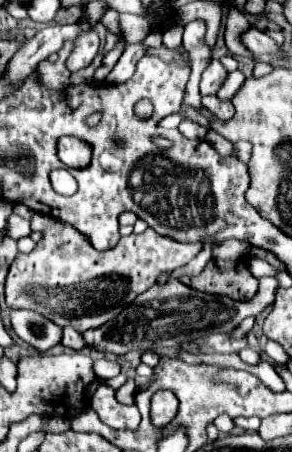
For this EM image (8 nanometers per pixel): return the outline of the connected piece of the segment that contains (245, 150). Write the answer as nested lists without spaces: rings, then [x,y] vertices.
[[[240,141],[236,144],[235,156],[238,160],[248,164],[252,152],[252,144],[248,141]]]

